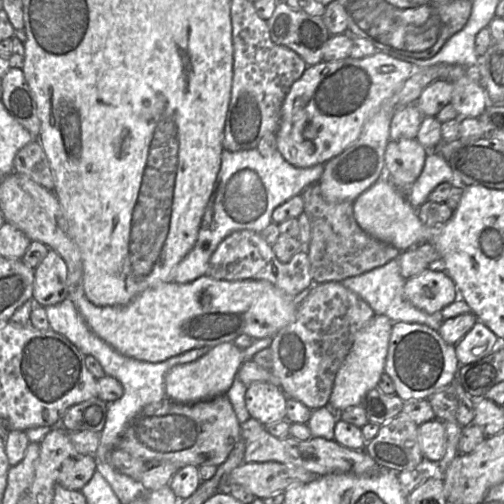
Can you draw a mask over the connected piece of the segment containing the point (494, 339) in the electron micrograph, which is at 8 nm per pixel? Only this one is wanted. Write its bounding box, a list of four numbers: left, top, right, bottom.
[455,321,500,365]

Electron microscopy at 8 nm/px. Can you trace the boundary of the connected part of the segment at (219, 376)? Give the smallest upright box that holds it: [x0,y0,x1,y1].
[165,342,242,403]

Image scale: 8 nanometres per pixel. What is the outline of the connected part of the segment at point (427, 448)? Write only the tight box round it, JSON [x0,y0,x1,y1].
[418,419,446,463]

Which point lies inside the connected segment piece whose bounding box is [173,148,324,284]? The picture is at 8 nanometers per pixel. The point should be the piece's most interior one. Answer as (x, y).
(249, 186)

